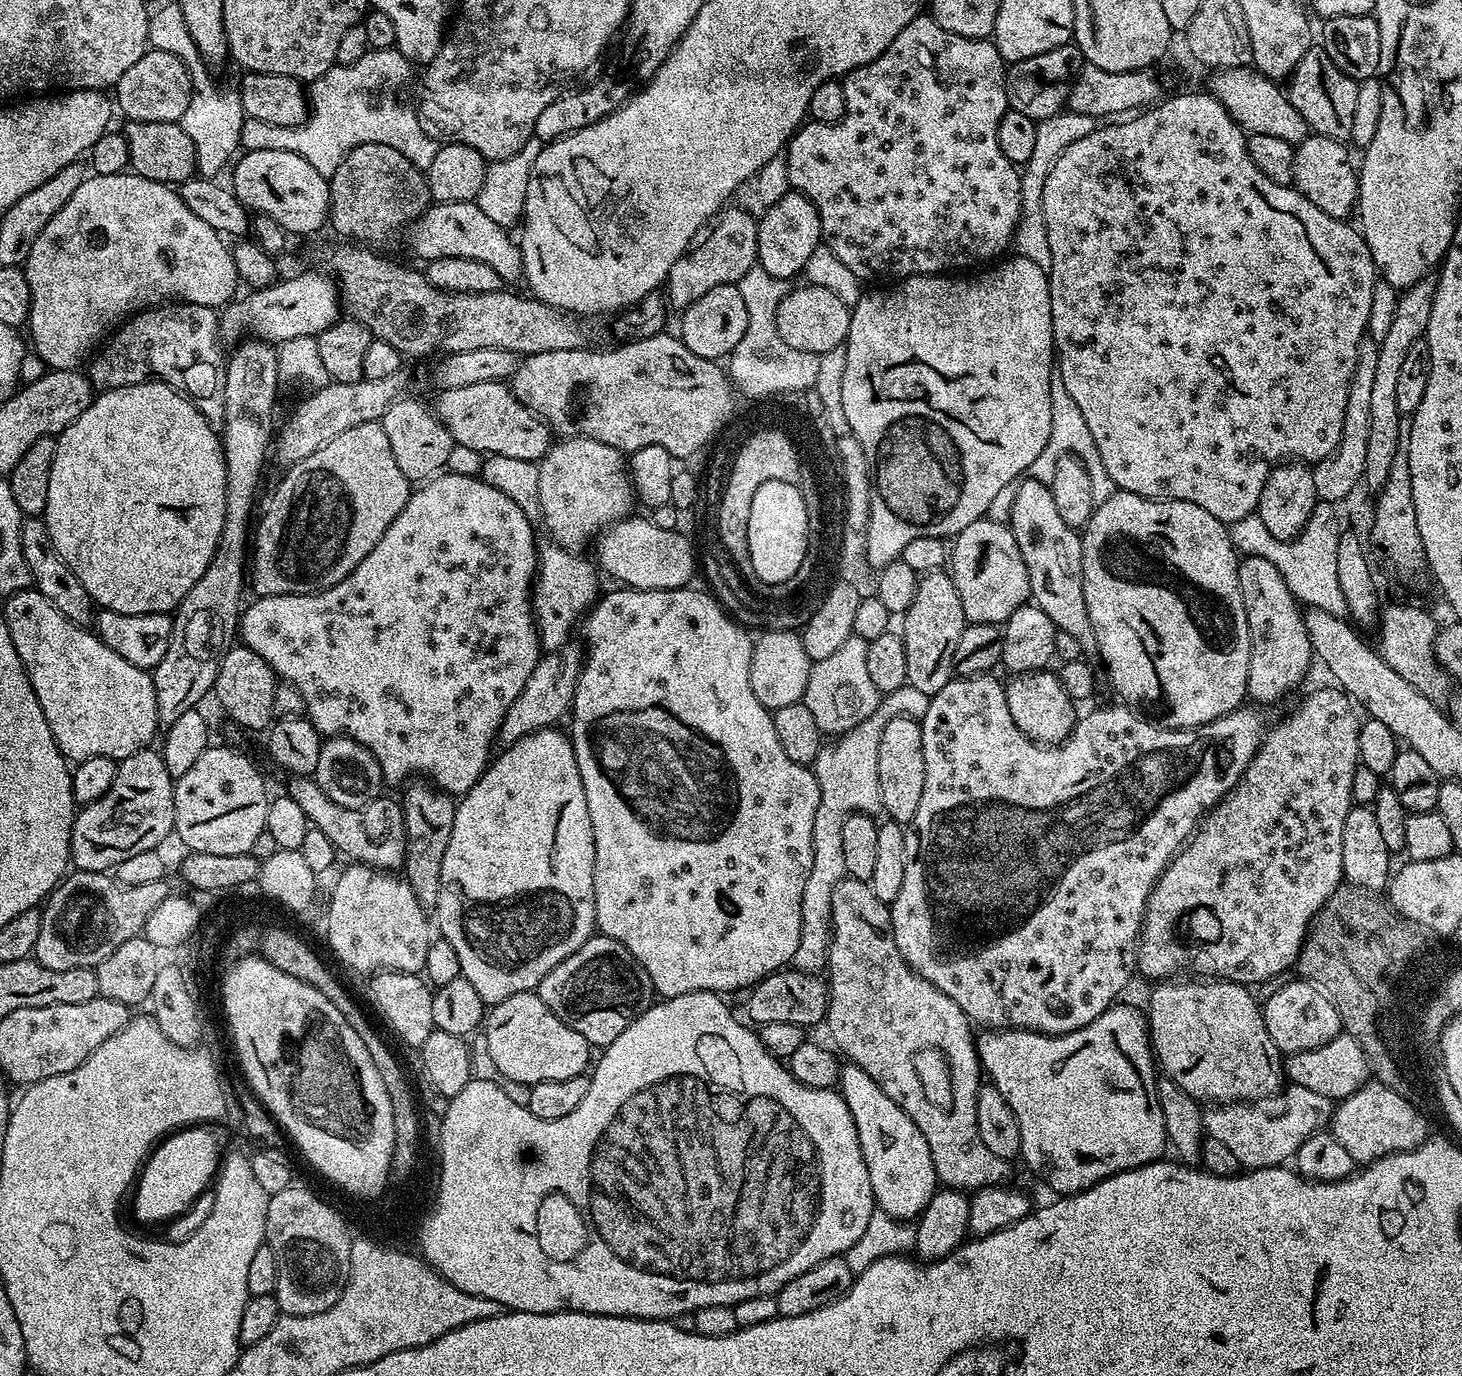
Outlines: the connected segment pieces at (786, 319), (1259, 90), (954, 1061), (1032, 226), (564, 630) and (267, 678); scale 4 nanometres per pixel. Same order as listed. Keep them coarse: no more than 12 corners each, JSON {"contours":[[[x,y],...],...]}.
{"contours":[[[822,286],[785,291],[786,346],[829,352],[847,341],[849,305]],[[1255,67],[1213,71],[1210,91],[1248,134],[1310,134],[1288,93]],[[869,881],[832,899],[826,1029],[922,1130],[937,1181],[978,1138],[968,1015],[898,954]],[[1061,110],[1039,121],[1020,177],[1014,248],[1051,268],[1042,186],[1058,154],[1098,127]],[[551,540],[537,547],[532,608],[545,653],[599,599],[599,571]],[[232,646],[214,697],[234,723],[263,733],[274,720],[276,671]]]}

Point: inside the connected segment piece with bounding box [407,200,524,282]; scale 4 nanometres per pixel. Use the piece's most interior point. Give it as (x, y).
(455, 229)

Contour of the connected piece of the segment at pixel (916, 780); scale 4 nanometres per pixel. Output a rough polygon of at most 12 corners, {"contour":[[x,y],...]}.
{"contour":[[899,716],[878,746],[884,816],[907,826],[922,799],[920,720]]}

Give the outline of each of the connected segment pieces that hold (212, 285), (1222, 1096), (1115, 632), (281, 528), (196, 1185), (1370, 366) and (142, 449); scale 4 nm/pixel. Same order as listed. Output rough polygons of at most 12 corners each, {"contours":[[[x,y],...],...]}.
{"contours":[[[89,175],[22,265],[26,332],[79,369],[149,306],[237,295],[175,187]],[[1160,982],[1158,1068],[1197,1102],[1272,1098],[1286,1064],[1243,984]],[[1117,490],[1082,594],[1123,703],[1197,728],[1248,696],[1229,525]],[[380,422],[291,465],[250,588],[342,582],[410,495]],[[189,1125],[152,1150],[132,1194],[154,1224],[213,1183],[228,1134]],[[1365,339],[1333,456],[1314,467],[1320,500],[1364,476],[1379,345]],[[158,380],[55,437],[42,519],[93,605],[175,613],[226,518]]]}

